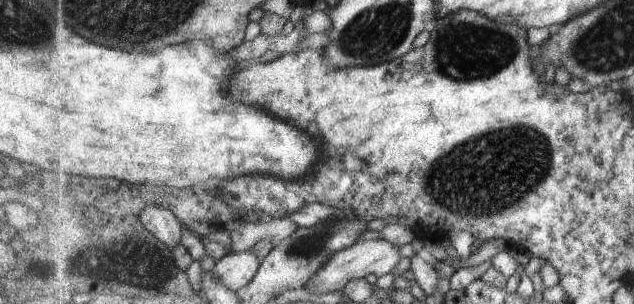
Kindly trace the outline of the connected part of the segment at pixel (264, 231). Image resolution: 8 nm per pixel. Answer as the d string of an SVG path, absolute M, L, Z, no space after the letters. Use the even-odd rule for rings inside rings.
M267 217L256 223L245 223L233 232L227 232L232 239L231 252L252 251L259 242L269 240L273 246L279 246L285 239L294 235L301 228L293 217L276 219Z

